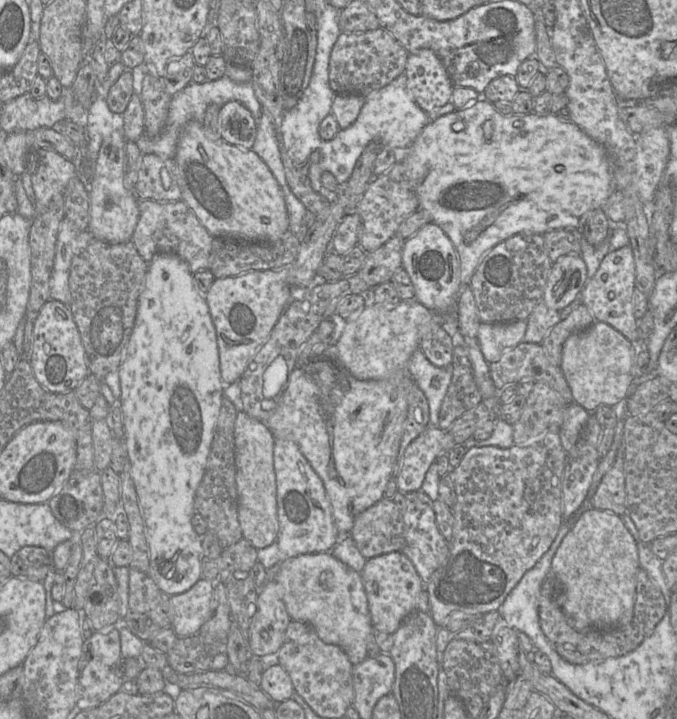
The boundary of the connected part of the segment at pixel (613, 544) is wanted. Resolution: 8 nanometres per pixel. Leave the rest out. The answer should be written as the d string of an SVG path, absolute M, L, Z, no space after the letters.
M588 509L559 545L550 577L559 585L559 604L573 628L613 629L629 624L633 618L639 568L637 544L621 517L613 512Z

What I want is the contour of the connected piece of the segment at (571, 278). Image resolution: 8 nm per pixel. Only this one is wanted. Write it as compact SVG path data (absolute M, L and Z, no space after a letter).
M580 254L560 256L552 264L542 300L548 308L560 312L579 296L587 279L587 267Z

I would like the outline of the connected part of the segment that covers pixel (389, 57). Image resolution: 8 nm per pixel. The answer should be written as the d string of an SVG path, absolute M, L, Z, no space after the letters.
M384 28L363 32L341 32L329 61L329 83L336 94L360 94L380 89L404 73L409 53Z

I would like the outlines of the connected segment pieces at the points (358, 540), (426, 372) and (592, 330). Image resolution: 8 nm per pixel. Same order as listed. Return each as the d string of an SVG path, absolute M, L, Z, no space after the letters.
M421 490L397 491L391 498L383 497L356 517L349 535L366 559L393 551L403 553L413 563L424 584L449 556L448 543L436 525L433 501Z
M418 348L408 361L407 371L427 398L428 427L438 427L440 407L452 378L452 363L445 367L434 366Z
M594 321L588 328L571 334L562 349L561 370L571 389L573 402L593 413L599 406L616 408L625 404L627 390L633 381L632 365L638 348L622 333L605 322Z

